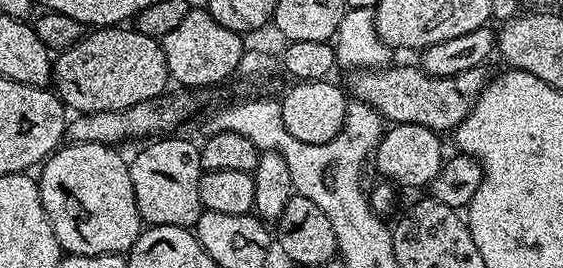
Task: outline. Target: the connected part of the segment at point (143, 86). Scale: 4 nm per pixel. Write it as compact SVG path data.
M127 25L92 30L68 51L58 52L53 79L59 82L59 98L75 113L129 109L164 94L169 84L162 42Z

